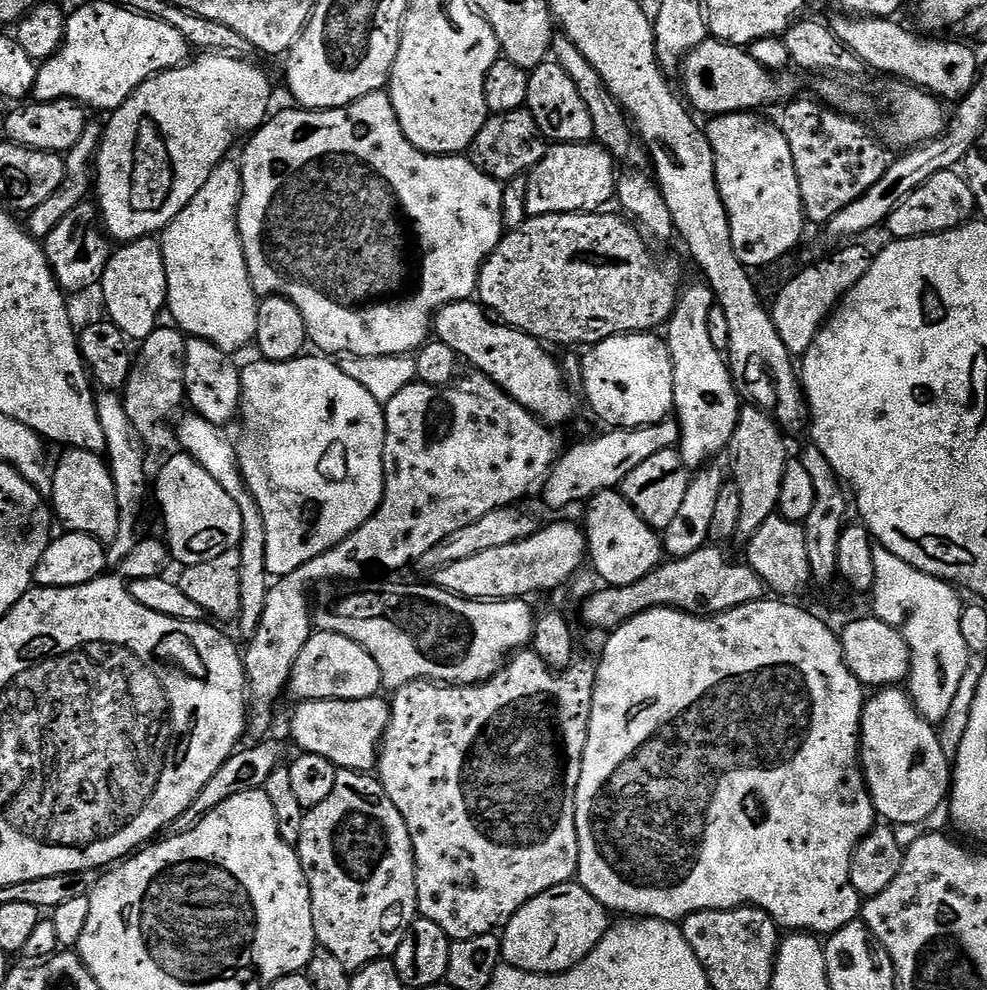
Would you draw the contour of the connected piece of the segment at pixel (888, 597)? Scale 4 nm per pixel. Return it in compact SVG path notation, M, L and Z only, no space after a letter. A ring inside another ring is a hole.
M874 547L874 586L870 593L875 619L897 628L904 636L912 655L912 670L906 681L906 691L916 713L933 726L938 726L950 711L958 686L969 675L970 653L962 638L958 621L964 604L961 593L947 580L926 574L910 562L902 562L898 554Z

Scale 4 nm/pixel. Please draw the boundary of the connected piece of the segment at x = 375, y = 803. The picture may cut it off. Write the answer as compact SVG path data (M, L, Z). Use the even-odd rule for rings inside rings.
M337 771L334 790L326 802L307 809L302 822L302 838L295 844L300 865L310 886L310 906L316 943L330 950L350 974L375 960L395 957L406 930L418 918L416 910L416 859L398 806L390 802L375 775Z

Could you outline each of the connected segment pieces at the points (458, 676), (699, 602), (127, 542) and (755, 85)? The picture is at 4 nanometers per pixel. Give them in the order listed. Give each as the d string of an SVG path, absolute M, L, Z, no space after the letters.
M428 584L364 588L337 600L328 592L317 604L315 601L315 627L358 642L378 662L381 685L389 690L415 680L483 684L504 667L509 657L533 643L537 613L532 612L527 599L467 600Z
M705 546L702 550L694 550L694 554L689 556L662 562L653 572L646 574L646 578L642 578L630 586L601 587L601 592L594 593L584 604L585 622L592 628L611 630L651 608L677 608L680 612L689 612L695 616L717 616L719 612L729 612L743 604L765 599L766 589L762 578L758 578L758 574L754 574L754 570L748 563L735 564L724 551L725 549L720 546Z
M101 391L96 396L96 409L98 422L102 422L102 434L106 434L106 463L114 478L114 494L118 498L118 534L106 548L107 567L115 570L142 539L140 527L144 524L144 503L150 500L148 464L144 461L146 445L134 430L130 418L126 418L126 406L116 392Z
M715 38L705 40L702 46L698 46L684 59L683 76L683 95L687 103L701 117L704 115L704 118L760 110L763 104L779 105L781 102L791 101L797 95L796 84L788 74L767 72L762 66L758 66L758 62L754 62L752 55L743 47L724 44Z

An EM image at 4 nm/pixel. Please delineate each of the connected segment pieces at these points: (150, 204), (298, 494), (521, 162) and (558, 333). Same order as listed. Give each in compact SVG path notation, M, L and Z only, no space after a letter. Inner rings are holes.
M200 54L195 58L189 59L178 68L160 72L157 76L151 76L149 80L142 82L142 86L138 86L138 90L131 98L107 117L108 124L103 125L104 137L96 155L94 169L94 200L98 205L98 215L102 221L102 227L113 241L140 240L144 236L155 237L157 234L163 233L169 222L178 214L182 214L182 210L186 210L190 198L194 198L194 194L198 194L198 190L202 190L202 186L206 186L206 178L210 178L210 174L214 174L214 170L222 161L229 159L231 152L228 151L235 146L236 139L239 136L247 137L257 128L261 128L270 115L268 107L272 104L272 80L256 65L256 62L207 54Z
M305 354L297 356L290 362L270 362L263 358L256 358L253 364L243 365L240 374L240 415L239 423L244 423L244 433L240 436L240 444L235 445L236 458L240 461L240 473L244 476L250 494L256 499L258 510L262 512L262 522L266 524L266 570L269 577L279 578L288 576L298 570L310 558L318 558L318 554L326 554L338 542L342 542L358 526L365 524L378 509L384 497L384 443L386 442L386 418L384 405L379 404L374 394L368 393L360 383L354 382L350 374L340 369L335 359L324 354Z
M519 108L513 112L498 112L489 115L488 121L478 130L470 149L470 159L482 174L501 182L507 182L531 173L538 162L542 162L546 141L538 122L531 112Z
M612 210L529 216L520 228L505 231L500 245L480 267L480 281L476 283L479 303L497 321L549 345L591 346L611 336L663 329L682 291L680 272L672 264L656 261L648 249L649 241L631 219L608 211Z

